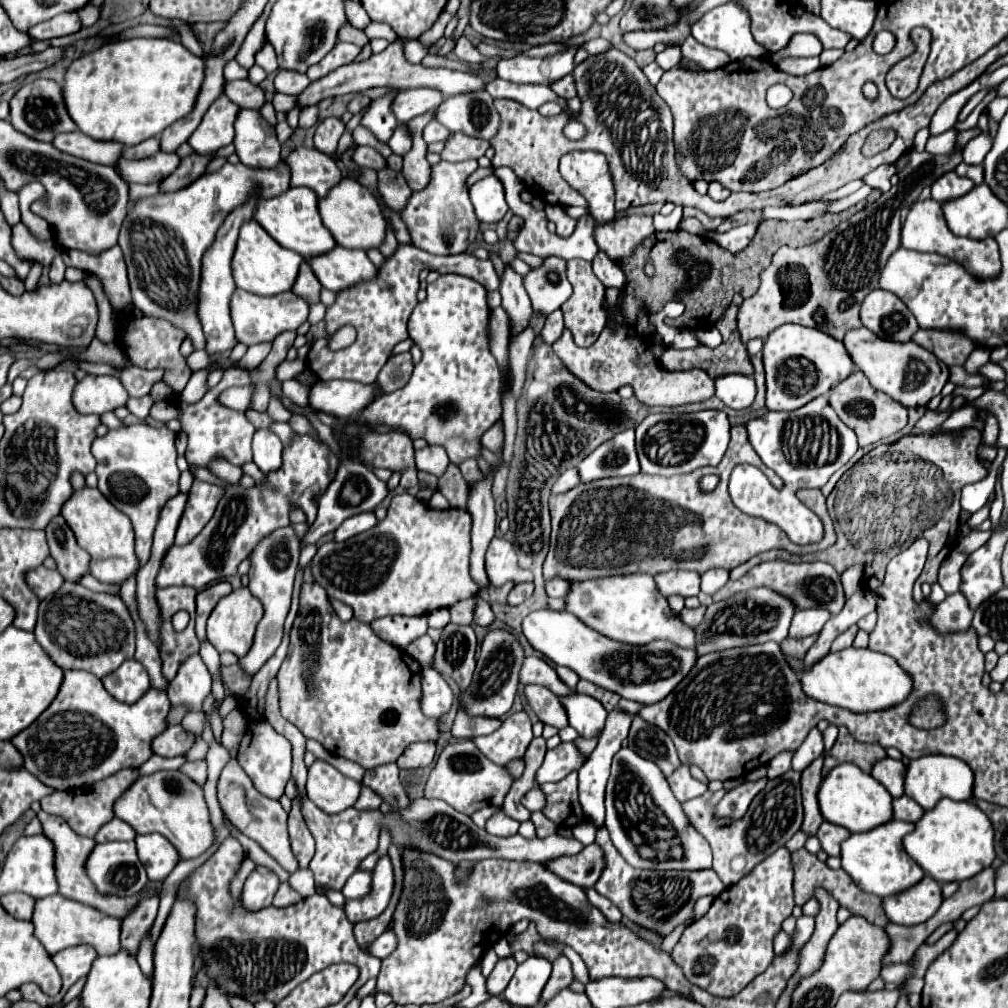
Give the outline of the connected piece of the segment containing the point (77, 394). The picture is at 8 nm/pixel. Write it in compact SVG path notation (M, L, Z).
M87 375L73 391L73 407L83 415L115 411L117 407L123 407L127 399L129 395L121 381L111 375Z

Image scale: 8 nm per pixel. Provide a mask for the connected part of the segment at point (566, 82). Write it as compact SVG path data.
M565 75L563 79L559 79L559 81L555 81L555 83L549 83L549 87L551 87L559 97L563 97L563 99L571 99L571 97L577 95L577 91L575 91L575 81L573 81L571 75Z

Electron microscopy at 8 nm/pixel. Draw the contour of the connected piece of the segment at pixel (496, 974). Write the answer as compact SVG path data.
M513 957L501 959L501 961L495 965L495 969L491 971L489 979L487 979L487 993L489 993L489 995L501 995L501 993L505 991L507 983L511 981L515 969L517 969L517 963L515 963Z

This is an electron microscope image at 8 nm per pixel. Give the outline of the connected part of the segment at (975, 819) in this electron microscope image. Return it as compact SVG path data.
M941 799L931 811L923 813L913 833L903 837L903 847L907 855L919 863L925 875L933 877L939 885L969 879L985 867L991 867L995 859L991 821L971 801Z

